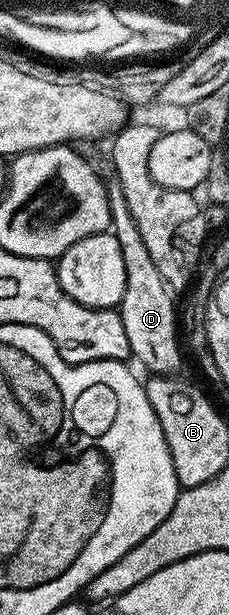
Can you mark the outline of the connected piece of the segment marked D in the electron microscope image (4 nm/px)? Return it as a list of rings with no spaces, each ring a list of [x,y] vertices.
[[[115,183],[107,186],[110,203],[110,231],[118,239],[118,247],[122,247],[122,259],[126,262],[126,295],[122,295],[118,312],[122,319],[122,327],[126,327],[126,339],[130,339],[130,351],[135,360],[140,360],[152,375],[176,375],[180,369],[180,341],[176,338],[176,305],[172,302],[173,290],[168,288],[162,279],[158,267],[154,267],[154,259],[150,259],[150,251],[146,251],[146,243],[138,232],[138,223],[134,223],[134,215],[130,215],[130,206],[126,203],[126,195],[122,195],[122,187]]]

